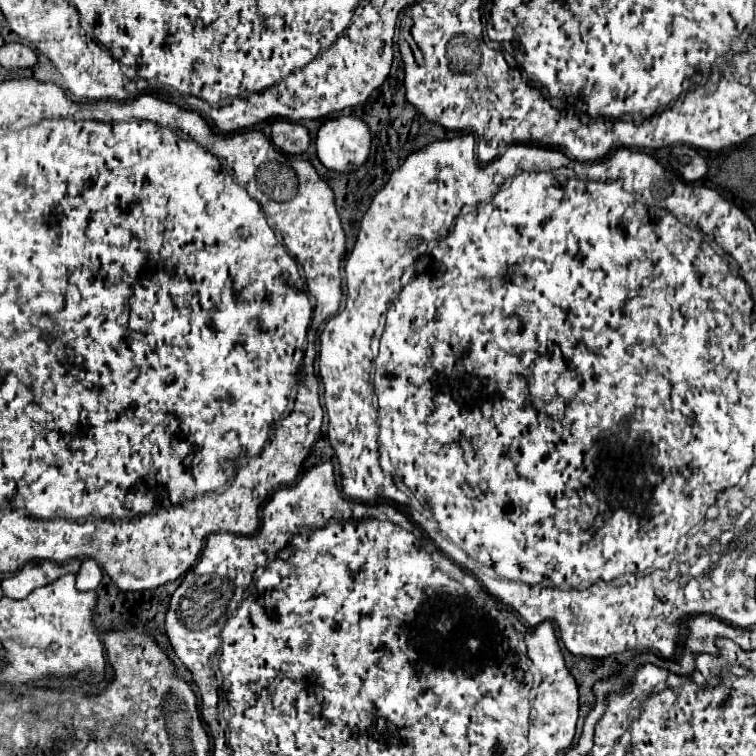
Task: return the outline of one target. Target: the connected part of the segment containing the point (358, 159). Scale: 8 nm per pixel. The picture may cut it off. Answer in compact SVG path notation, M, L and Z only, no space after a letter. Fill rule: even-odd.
M337 116L321 124L315 136L315 152L319 162L337 172L347 172L349 166L365 164L369 156L369 128L351 116Z

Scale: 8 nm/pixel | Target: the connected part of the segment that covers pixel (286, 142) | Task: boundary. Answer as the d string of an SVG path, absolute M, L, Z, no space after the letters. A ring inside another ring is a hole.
M275 120L271 124L271 144L273 148L287 152L287 154L301 154L307 150L311 138L305 126L285 122L285 120Z

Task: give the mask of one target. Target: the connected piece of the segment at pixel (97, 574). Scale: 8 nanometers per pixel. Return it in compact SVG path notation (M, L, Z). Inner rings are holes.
M85 558L77 572L77 588L79 590L95 590L99 586L101 578L103 578L103 574L101 574L99 564L93 558Z

